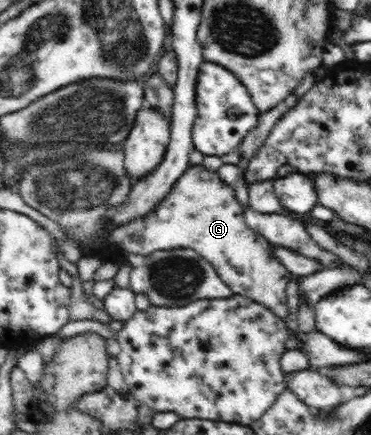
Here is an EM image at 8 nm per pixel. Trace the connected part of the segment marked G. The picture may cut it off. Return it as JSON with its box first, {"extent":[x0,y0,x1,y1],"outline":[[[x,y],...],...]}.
{"extent":[18,145,293,318],"outline":[[[114,145],[109,149],[97,149],[97,147],[93,151],[87,149],[77,155],[69,155],[59,163],[45,163],[45,165],[35,163],[25,167],[25,172],[18,182],[18,195],[31,207],[57,222],[63,232],[78,246],[82,255],[97,257],[102,261],[120,261],[123,253],[148,256],[160,250],[189,248],[215,268],[218,276],[229,286],[233,294],[249,297],[263,304],[280,318],[288,316],[286,289],[293,275],[274,256],[274,249],[277,246],[247,226],[244,209],[237,200],[233,185],[223,183],[217,172],[209,171],[202,164],[190,166],[177,179],[177,183],[167,193],[167,197],[141,219],[135,219],[129,225],[121,225],[108,231],[106,210],[125,204],[135,183],[126,171],[124,160],[124,150],[115,149]]]}

